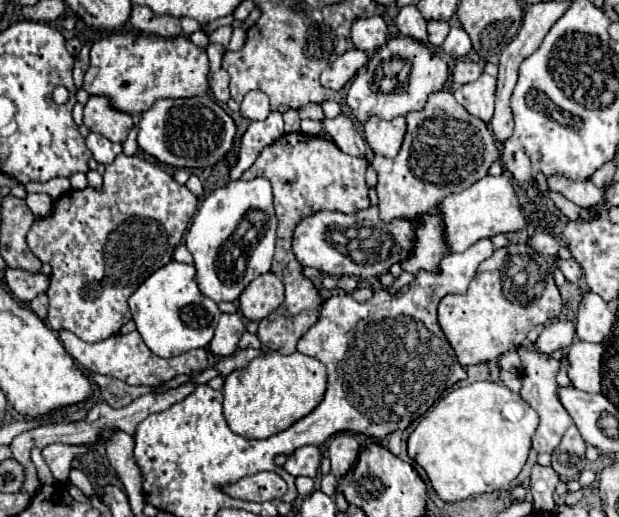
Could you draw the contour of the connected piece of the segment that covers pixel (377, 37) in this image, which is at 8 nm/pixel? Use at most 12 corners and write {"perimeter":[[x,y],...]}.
{"perimeter":[[382,16],[356,20],[352,42],[374,52],[386,42]]}

